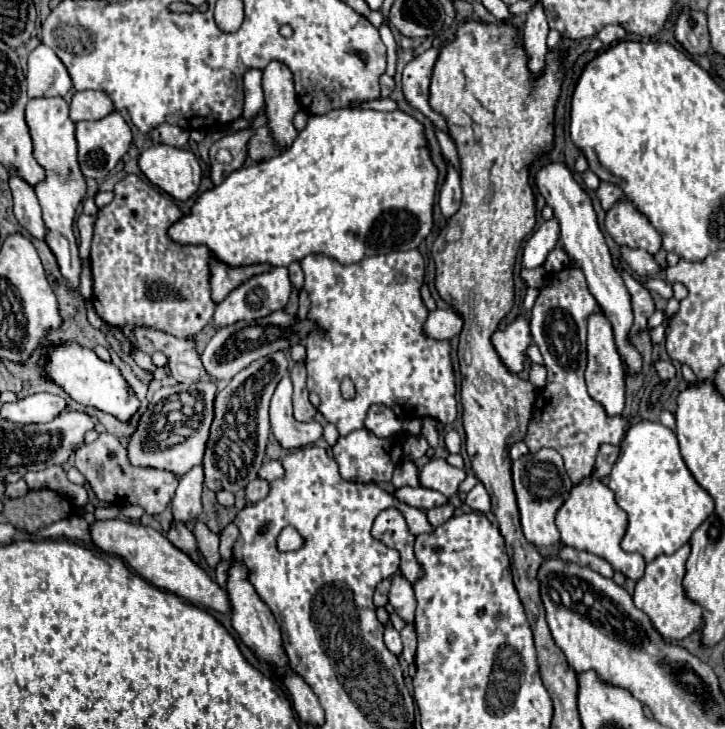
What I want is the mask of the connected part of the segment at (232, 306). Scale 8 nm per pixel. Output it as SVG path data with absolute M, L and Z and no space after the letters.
M274 268L272 272L254 276L248 282L244 282L242 286L238 286L236 290L232 290L216 306L216 312L214 312L214 318L212 318L212 326L214 328L224 328L224 326L230 326L230 324L236 324L236 322L242 322L242 320L244 322L252 322L252 320L264 318L270 312L282 310L286 306L288 298L290 298L290 292L292 292L292 284L290 284L286 268Z

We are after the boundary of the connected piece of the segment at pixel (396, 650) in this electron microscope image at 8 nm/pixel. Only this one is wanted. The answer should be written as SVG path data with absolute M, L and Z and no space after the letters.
M388 624L384 630L384 644L392 654L396 654L396 656L402 654L402 640L400 640L400 634L392 628L392 624Z

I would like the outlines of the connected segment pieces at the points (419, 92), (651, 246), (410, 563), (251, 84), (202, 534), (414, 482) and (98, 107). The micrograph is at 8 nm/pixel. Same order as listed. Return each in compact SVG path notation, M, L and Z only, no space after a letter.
M430 48L406 64L402 72L402 92L410 102L410 106L420 110L430 122L434 122L434 126L438 126L440 130L446 130L444 118L428 106L428 86L430 86L432 68L434 68L434 62L438 60L438 54L440 54L440 48Z
M628 200L618 202L610 212L606 212L606 230L618 244L628 248L642 248L656 254L662 246L660 234Z
M382 510L374 520L372 536L400 552L400 572L410 584L422 578L422 566L418 566L418 560L414 558L414 536L408 532L408 526L398 510Z
M246 70L246 74L244 74L244 96L246 96L244 118L254 118L264 104L260 78L262 78L260 70Z
M194 522L194 536L196 536L196 540L198 540L198 550L200 550L200 554L204 556L204 560L206 560L206 564L210 566L210 568L214 568L218 562L220 562L220 554L218 554L218 534L214 534L214 532L210 532L204 524L200 524L200 522Z
M404 460L398 464L398 470L394 470L394 478L392 478L392 484L396 488L402 488L402 486L418 486L418 468L412 460Z
M84 90L76 92L70 102L70 120L82 122L82 120L100 120L108 116L114 110L110 98L104 92L98 90Z

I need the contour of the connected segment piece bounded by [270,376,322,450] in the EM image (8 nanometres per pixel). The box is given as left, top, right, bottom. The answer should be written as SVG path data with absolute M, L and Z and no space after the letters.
M288 376L280 380L270 402L270 424L276 440L284 450L298 450L322 436L322 424L298 422L292 412L292 382Z

